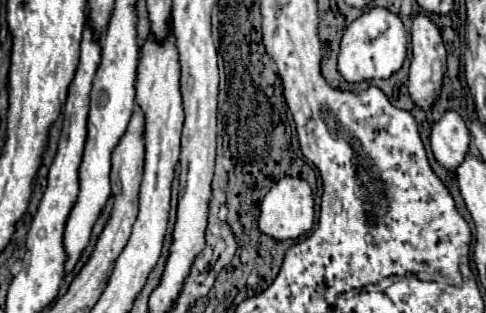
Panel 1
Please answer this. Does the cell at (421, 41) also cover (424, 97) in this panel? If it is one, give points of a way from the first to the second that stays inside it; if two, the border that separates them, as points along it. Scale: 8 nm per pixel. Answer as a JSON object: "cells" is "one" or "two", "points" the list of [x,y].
{"cells":"one","points":[[425,69]]}

